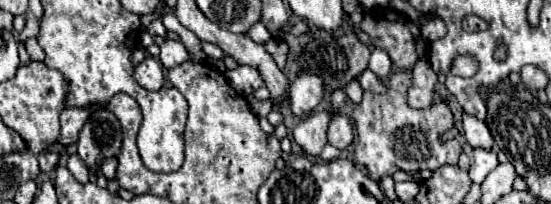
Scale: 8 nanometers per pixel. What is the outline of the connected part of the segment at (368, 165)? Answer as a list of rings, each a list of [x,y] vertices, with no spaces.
[[[396,71],[388,81],[388,93],[364,91],[362,103],[354,105],[352,119],[358,133],[354,159],[368,171],[368,177],[380,181],[396,171],[434,171],[444,165],[456,165],[462,147],[456,139],[440,143],[438,135],[454,127],[452,111],[446,103],[434,103],[428,109],[412,109],[406,103],[408,85],[402,83],[402,71]]]

